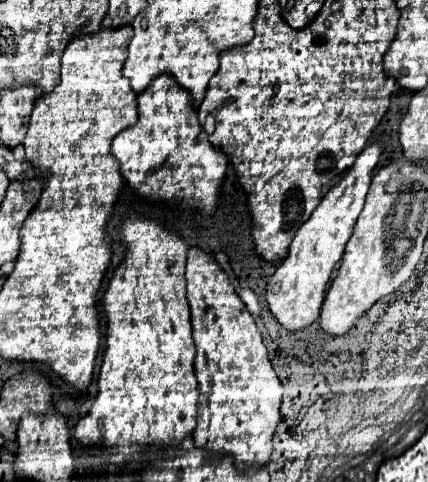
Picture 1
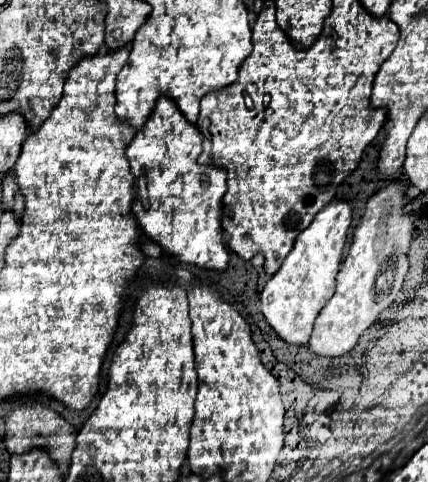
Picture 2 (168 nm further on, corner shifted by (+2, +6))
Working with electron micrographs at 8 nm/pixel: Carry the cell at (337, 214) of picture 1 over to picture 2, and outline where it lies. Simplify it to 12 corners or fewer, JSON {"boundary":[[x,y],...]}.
{"boundary":[[333,199],[261,291],[293,345],[335,291],[353,209]]}

